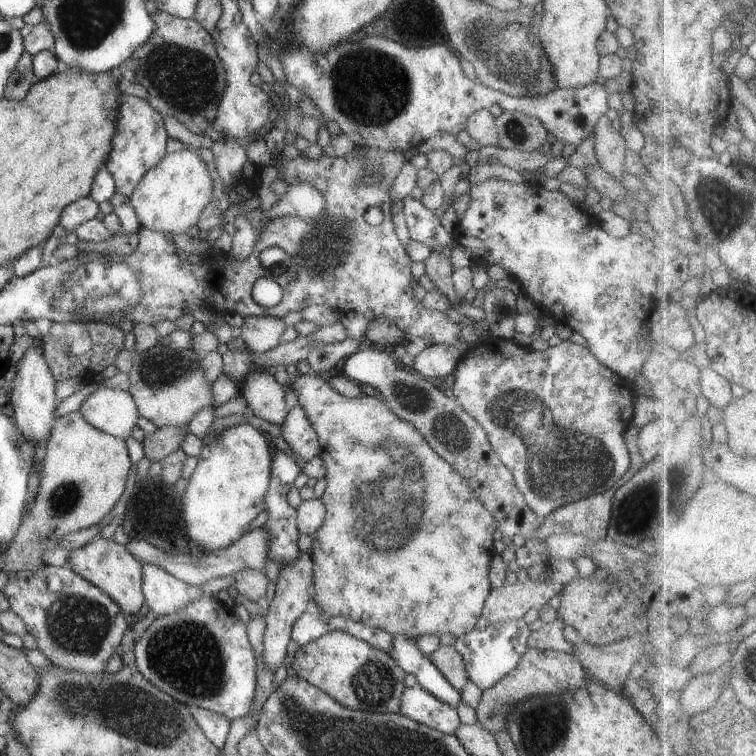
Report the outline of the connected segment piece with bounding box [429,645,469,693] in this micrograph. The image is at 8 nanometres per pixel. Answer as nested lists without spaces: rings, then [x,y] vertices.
[[[441,645],[429,655],[429,658],[452,687],[461,693],[469,679],[464,660],[458,650],[454,646]]]

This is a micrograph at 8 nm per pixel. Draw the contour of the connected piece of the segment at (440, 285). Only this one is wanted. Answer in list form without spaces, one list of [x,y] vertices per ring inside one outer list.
[[[432,251],[432,254],[423,263],[426,265],[426,275],[430,277],[436,289],[452,302],[453,307],[460,302],[466,303],[464,296],[460,296],[454,289],[451,278],[453,268],[450,266],[451,261],[448,256],[445,256],[442,252]]]

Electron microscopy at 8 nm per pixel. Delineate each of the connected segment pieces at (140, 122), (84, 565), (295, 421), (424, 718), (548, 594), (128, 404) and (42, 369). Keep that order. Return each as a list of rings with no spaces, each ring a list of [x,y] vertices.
[[[123,96],[118,114],[118,128],[116,136],[112,140],[112,150],[106,160],[106,168],[110,171],[116,184],[116,192],[123,196],[130,197],[136,190],[136,186],[154,168],[162,156],[166,154],[166,143],[168,134],[165,129],[163,116],[148,104],[148,101],[141,100],[136,96]]]
[[[97,535],[82,548],[70,550],[66,566],[84,580],[94,584],[96,588],[100,588],[104,594],[108,594],[122,608],[124,615],[138,613],[144,606],[144,594],[141,588],[142,563],[132,552],[128,552],[124,544]]]
[[[297,404],[288,412],[288,416],[280,428],[282,438],[290,446],[295,460],[308,462],[308,460],[320,455],[317,433],[312,428],[302,404]]]
[[[419,685],[402,692],[399,714],[442,734],[452,735],[461,726],[456,708]]]
[[[549,578],[544,582],[506,582],[503,586],[491,588],[484,604],[483,617],[491,624],[521,619],[532,608],[542,608],[559,592],[560,586]]]
[[[107,387],[90,394],[82,402],[79,412],[93,428],[124,441],[133,434],[140,417],[129,391]]]
[[[41,345],[36,348],[28,348],[24,356],[17,362],[18,373],[11,385],[10,404],[14,409],[14,420],[22,436],[32,442],[34,446],[42,441],[48,442],[50,432],[57,416],[57,406],[60,404],[55,394],[55,379],[48,368],[48,362],[44,360]]]

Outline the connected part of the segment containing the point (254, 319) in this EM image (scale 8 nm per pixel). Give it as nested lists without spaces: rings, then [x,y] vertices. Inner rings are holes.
[[[248,316],[244,320],[241,340],[254,353],[262,353],[279,346],[287,328],[283,319],[274,316]]]

